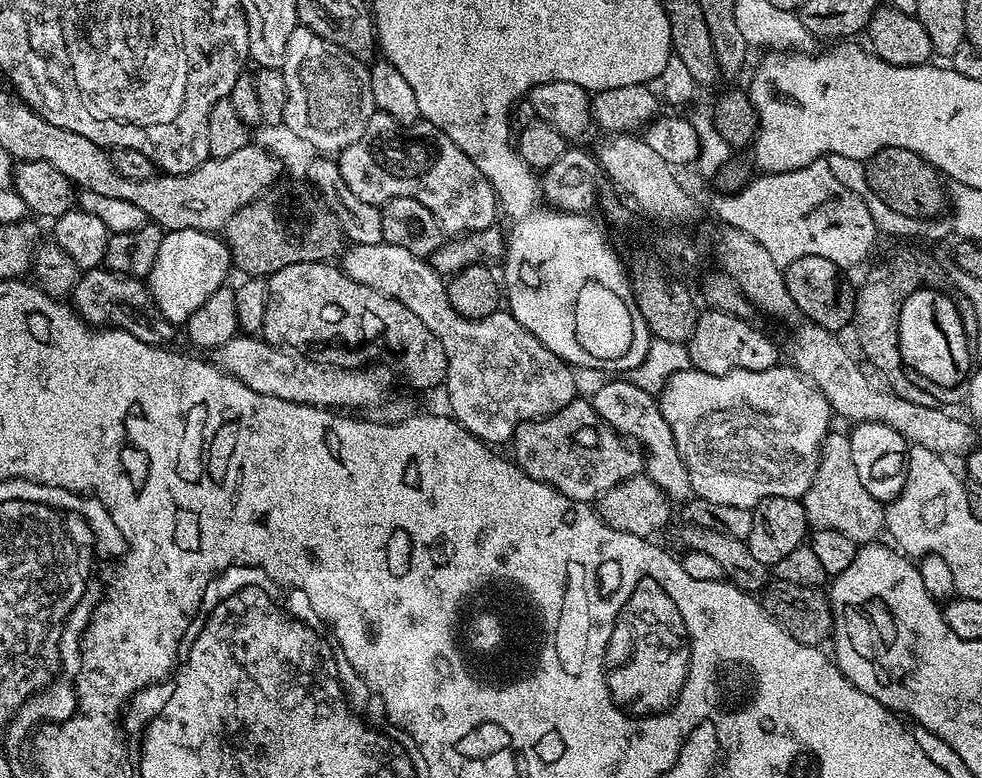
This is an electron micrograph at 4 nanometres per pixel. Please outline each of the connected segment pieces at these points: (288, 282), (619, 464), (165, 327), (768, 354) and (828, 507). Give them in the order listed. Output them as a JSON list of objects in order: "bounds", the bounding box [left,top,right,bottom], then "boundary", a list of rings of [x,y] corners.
[{"bounds":[262,260,448,388],"boundary":[[[315,260],[314,262],[298,262],[294,266],[286,266],[273,276],[267,277],[268,301],[266,302],[266,322],[262,333],[269,344],[285,350],[300,350],[306,344],[322,344],[324,342],[344,342],[363,350],[368,344],[358,342],[358,338],[374,336],[379,342],[382,338],[382,326],[388,326],[388,334],[392,332],[392,342],[398,350],[402,350],[406,368],[398,372],[404,380],[413,380],[416,384],[428,388],[445,379],[448,375],[448,356],[444,353],[442,342],[432,333],[430,326],[425,326],[418,314],[412,315],[412,330],[404,330],[402,326],[384,324],[384,318],[394,310],[394,300],[384,296],[384,308],[380,308],[382,298],[372,294],[372,290],[364,290],[364,286],[356,286],[343,267],[335,263]]]},{"bounds":[510,398,642,504],"boundary":[[[583,398],[571,400],[552,416],[522,422],[511,438],[510,447],[514,463],[526,475],[557,488],[562,495],[577,504],[599,501],[606,490],[642,472],[641,453],[606,421],[601,420],[591,403]]]},{"bounds":[70,266,174,346],"boundary":[[[103,266],[89,268],[79,273],[77,282],[70,293],[70,304],[84,323],[129,332],[134,334],[134,338],[153,346],[159,345],[163,341],[160,340],[163,336],[174,332],[173,325],[167,320],[158,319],[152,295],[148,293],[143,279],[134,276],[120,276],[117,272],[109,272]]]},{"bounds":[686,310,777,376],"boundary":[[[704,310],[697,315],[692,336],[686,342],[692,368],[698,372],[721,376],[741,368],[747,372],[761,372],[777,367],[776,348],[743,316]]]},{"bounds":[802,431,885,542],"boundary":[[[829,431],[820,447],[820,463],[812,484],[804,491],[802,503],[806,518],[813,529],[829,528],[846,534],[846,538],[857,542],[872,542],[884,528],[885,505],[875,500],[862,486],[858,470],[854,470],[854,454],[850,454],[850,442],[842,431]]]}]

